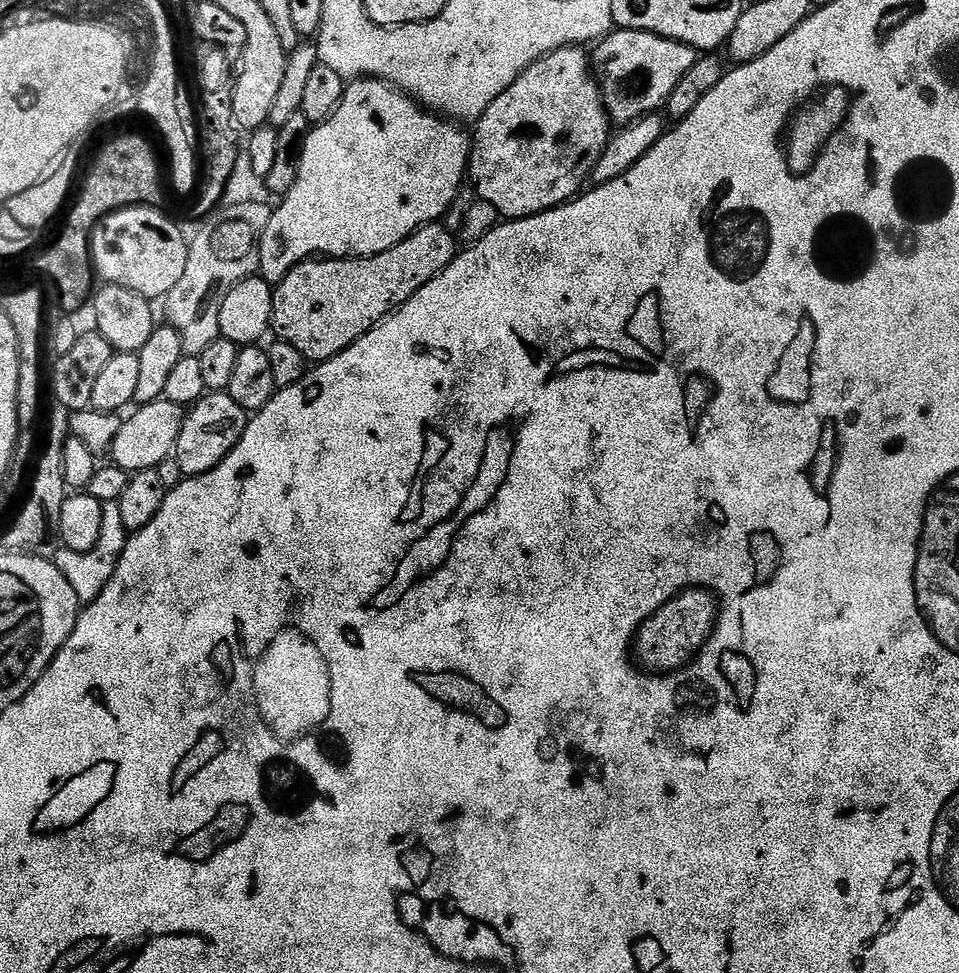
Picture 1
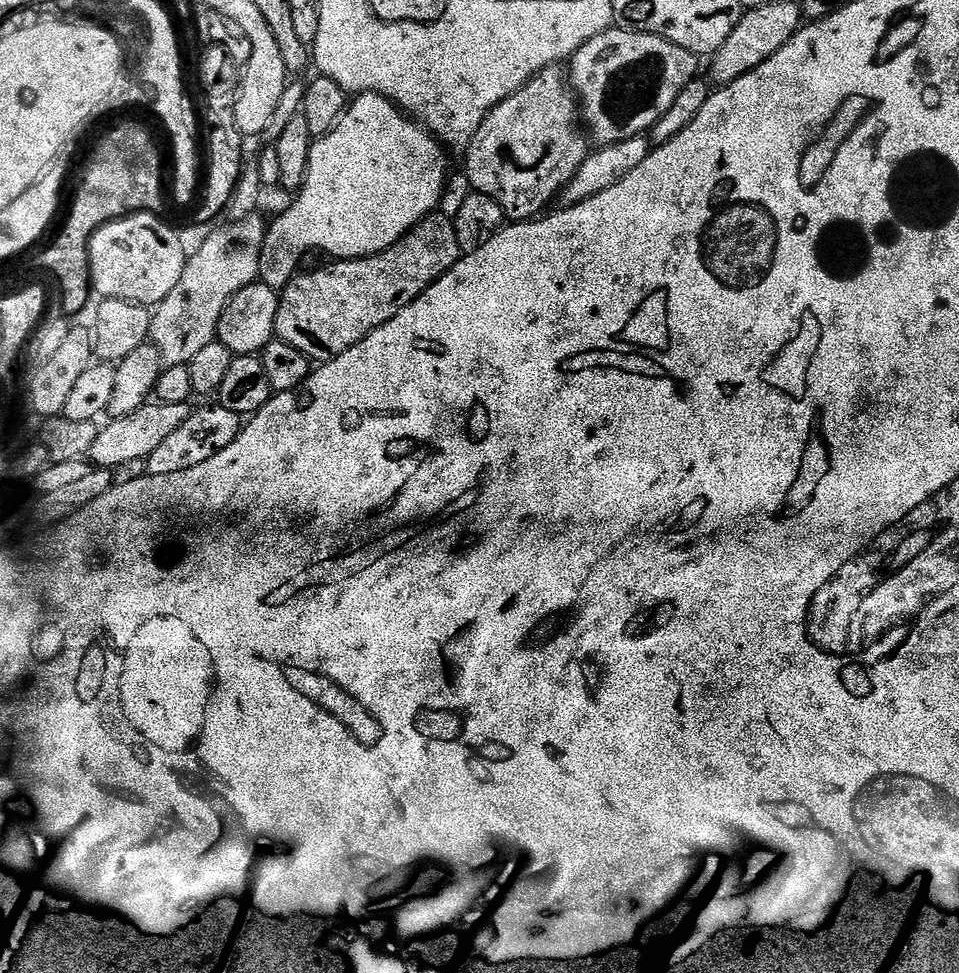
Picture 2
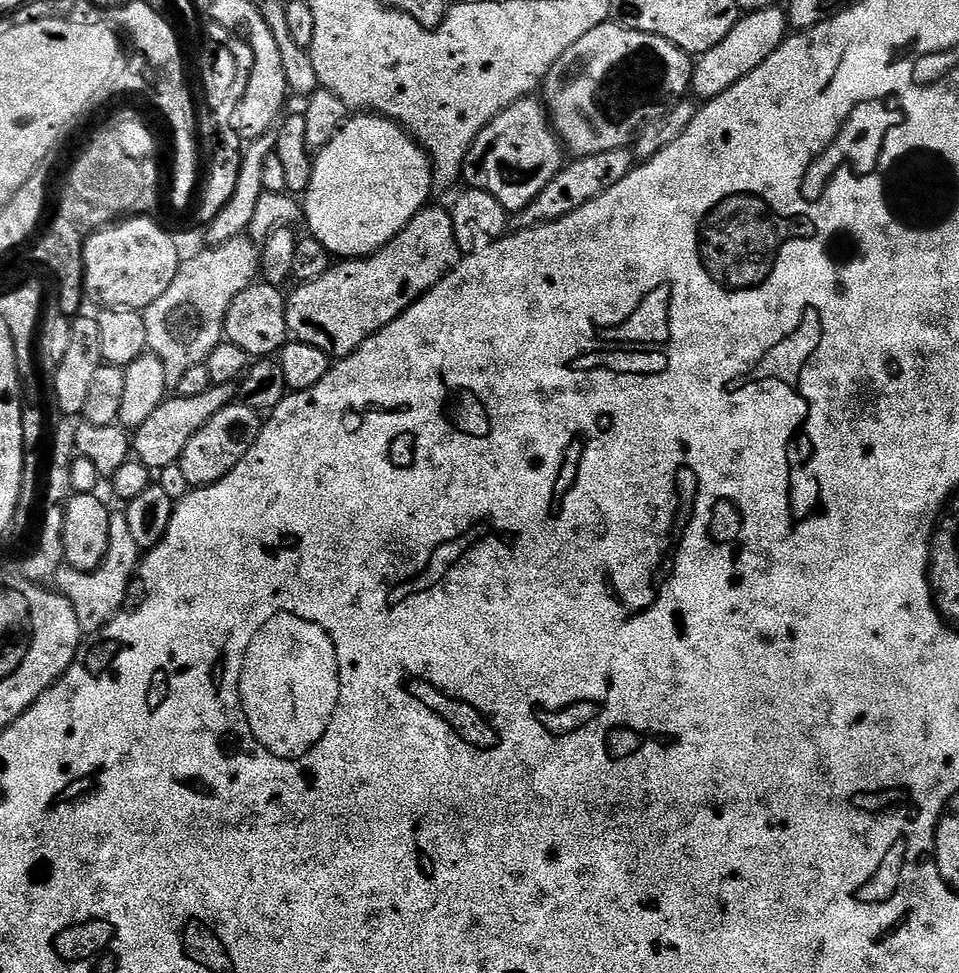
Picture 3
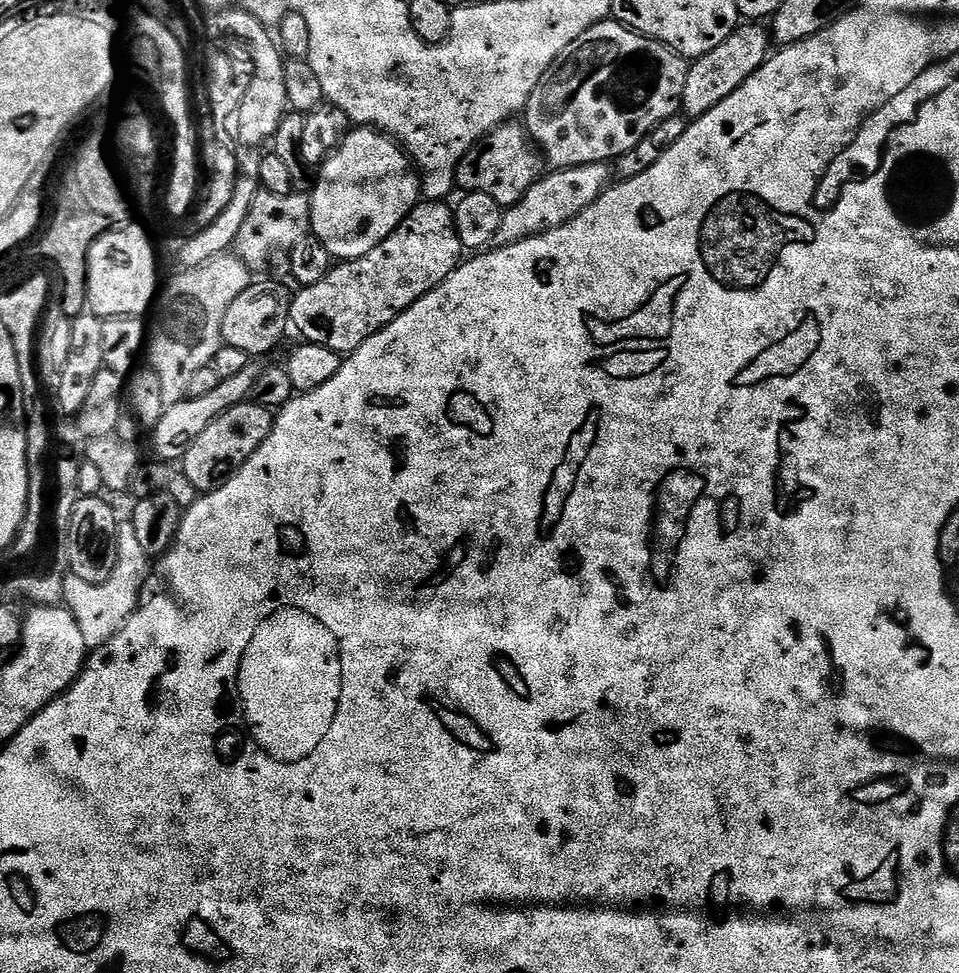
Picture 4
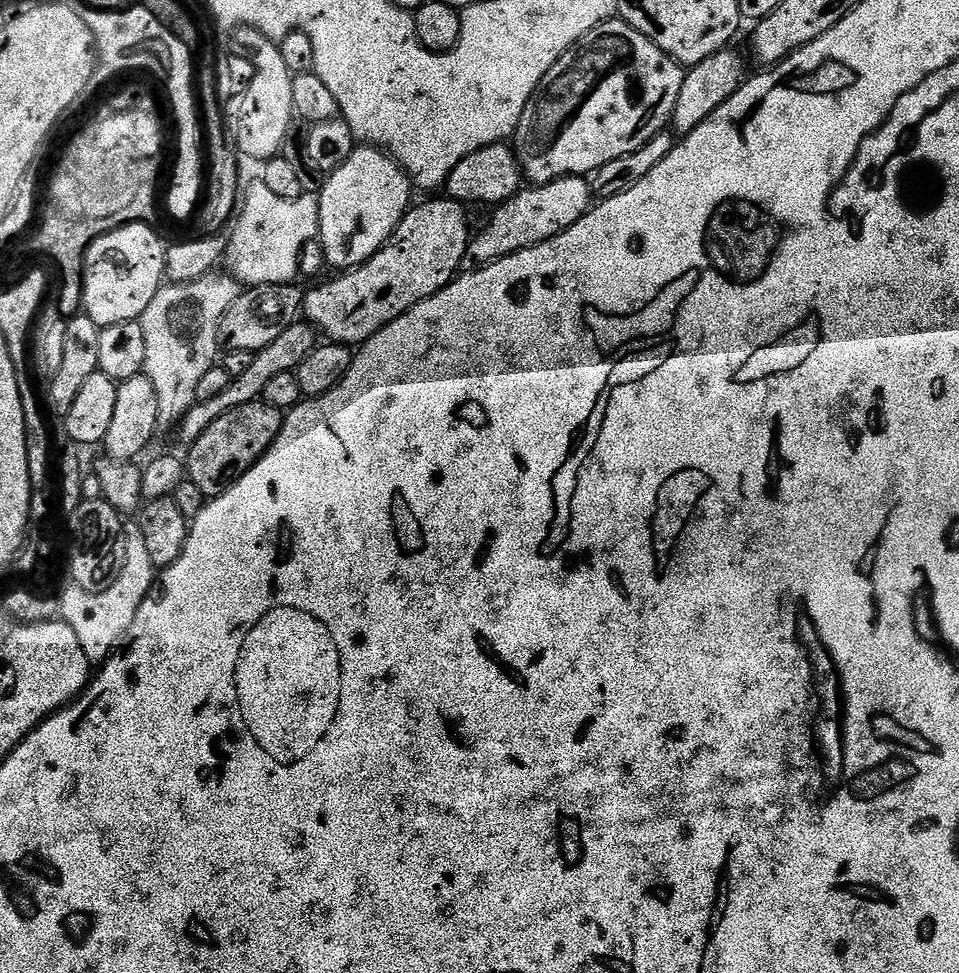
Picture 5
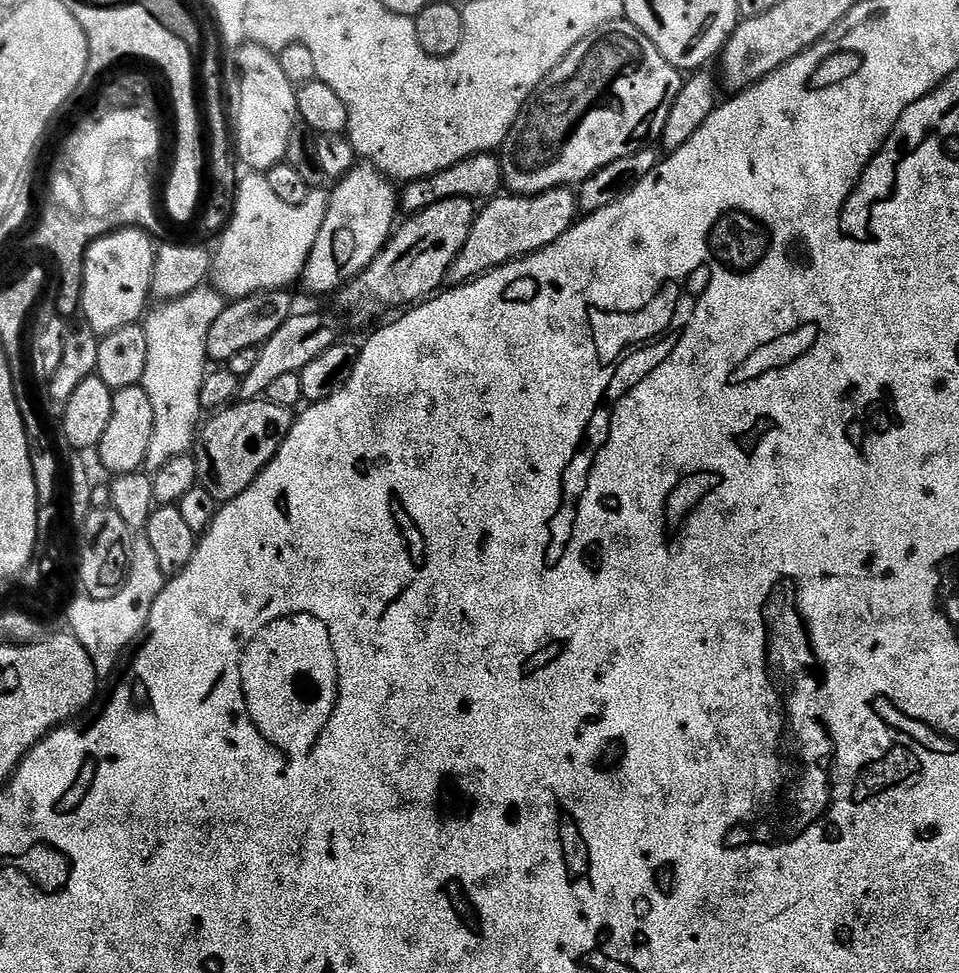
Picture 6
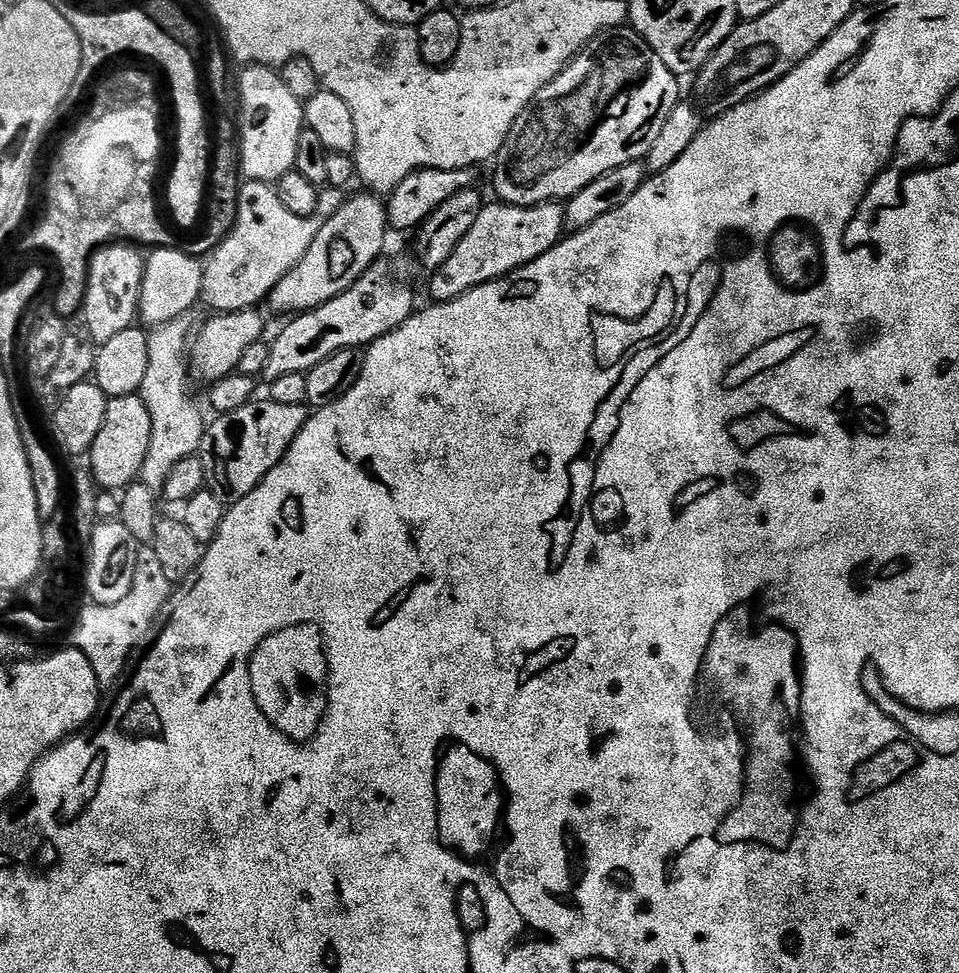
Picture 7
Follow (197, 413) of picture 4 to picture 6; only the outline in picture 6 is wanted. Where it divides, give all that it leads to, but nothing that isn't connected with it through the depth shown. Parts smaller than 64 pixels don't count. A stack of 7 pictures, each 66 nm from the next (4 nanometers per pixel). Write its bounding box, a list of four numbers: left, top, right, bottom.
[239,312,341,400]

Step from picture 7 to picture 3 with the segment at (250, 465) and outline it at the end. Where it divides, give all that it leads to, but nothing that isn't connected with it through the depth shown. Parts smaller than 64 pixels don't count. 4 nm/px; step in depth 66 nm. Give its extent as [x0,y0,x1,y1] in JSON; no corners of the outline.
[178,402,261,486]

